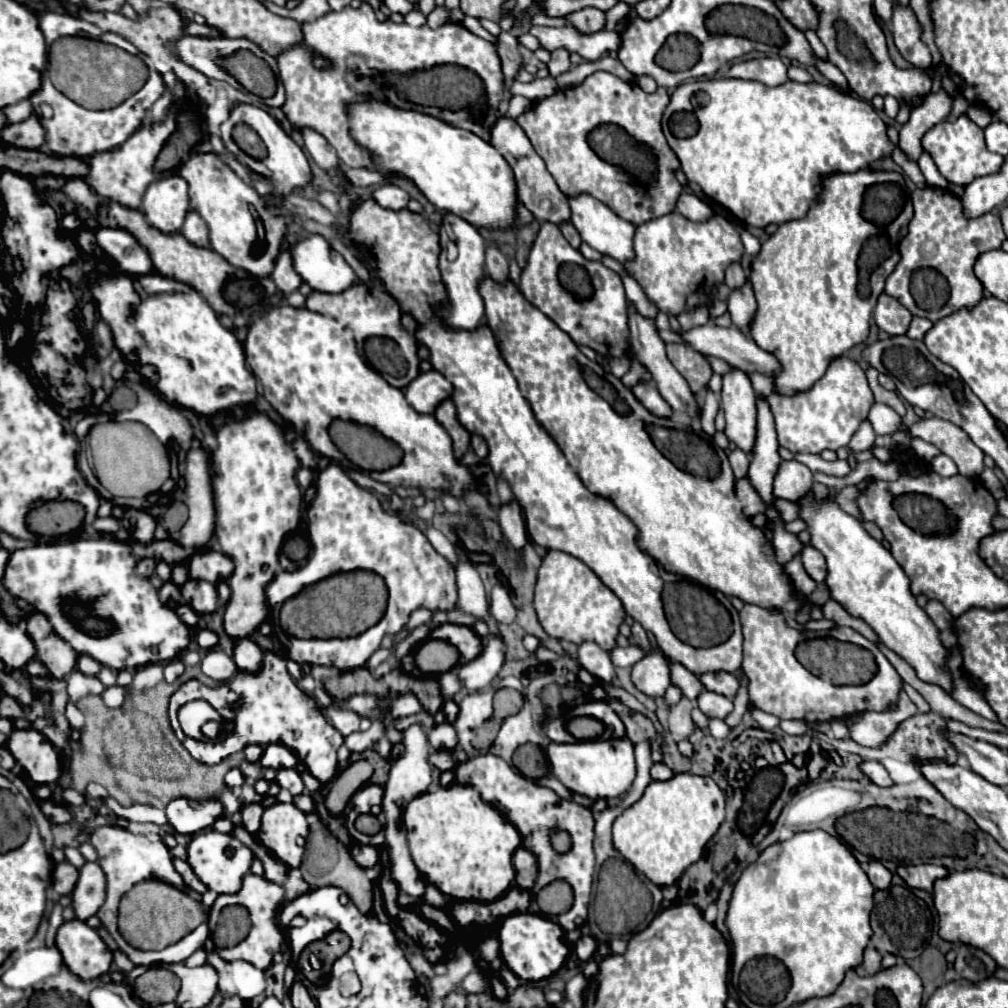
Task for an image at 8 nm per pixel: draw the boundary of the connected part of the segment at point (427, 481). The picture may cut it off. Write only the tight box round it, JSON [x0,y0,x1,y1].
[245,307,473,497]

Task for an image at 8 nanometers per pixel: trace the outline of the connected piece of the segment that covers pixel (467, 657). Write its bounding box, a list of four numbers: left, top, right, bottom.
[431,623,481,661]

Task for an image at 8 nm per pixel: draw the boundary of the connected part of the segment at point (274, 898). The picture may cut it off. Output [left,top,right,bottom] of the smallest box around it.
[207,873,285,971]

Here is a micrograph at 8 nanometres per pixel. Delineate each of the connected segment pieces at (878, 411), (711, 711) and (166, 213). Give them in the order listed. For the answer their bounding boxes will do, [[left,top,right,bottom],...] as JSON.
[[869,403,901,435],[697,689,733,719],[141,175,187,233]]

